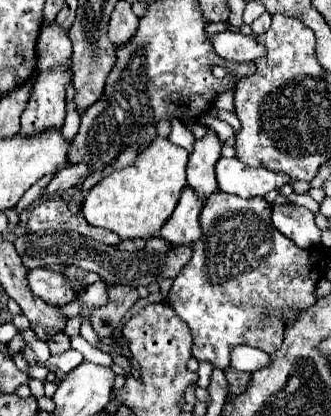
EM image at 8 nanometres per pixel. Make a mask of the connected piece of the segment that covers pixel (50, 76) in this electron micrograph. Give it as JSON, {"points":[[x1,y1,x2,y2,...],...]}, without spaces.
{"points":[[70,61,60,63,56,67,52,67,50,71,40,71,34,83,34,91,32,97,28,101,26,111,22,113,22,127,20,133,38,133,50,127,62,127,64,123,64,115,66,115,66,85,72,83,72,67]]}

